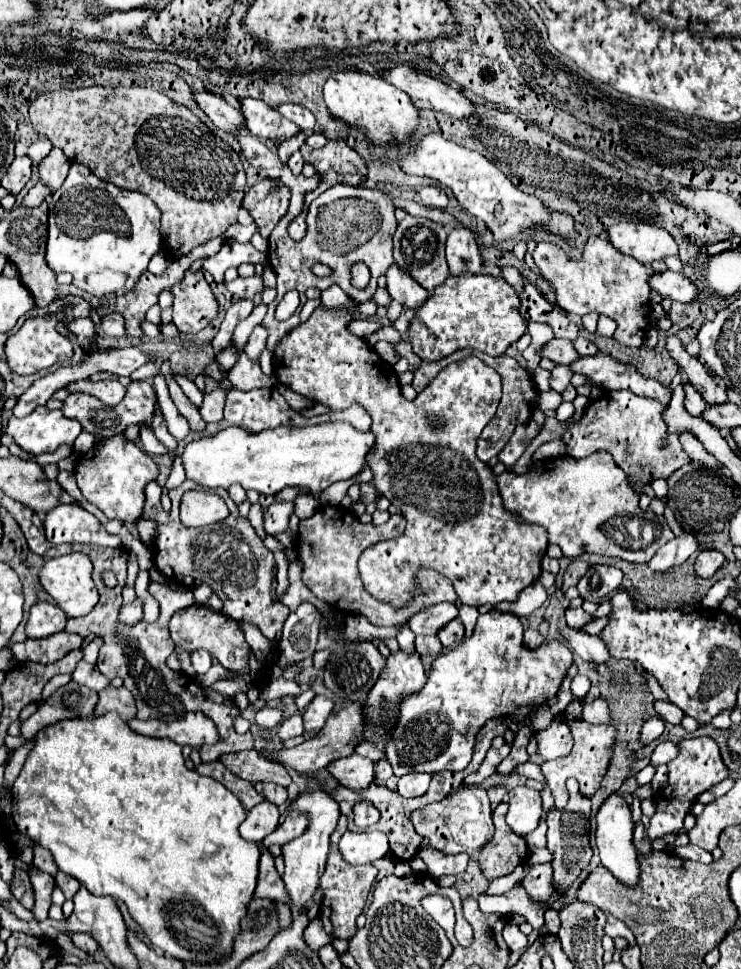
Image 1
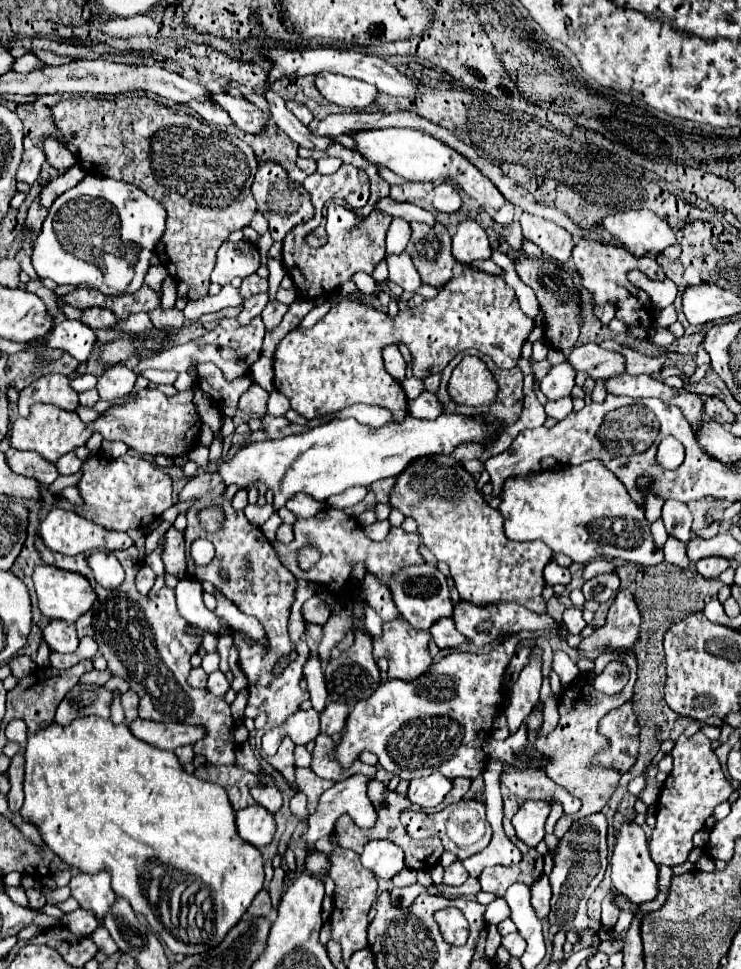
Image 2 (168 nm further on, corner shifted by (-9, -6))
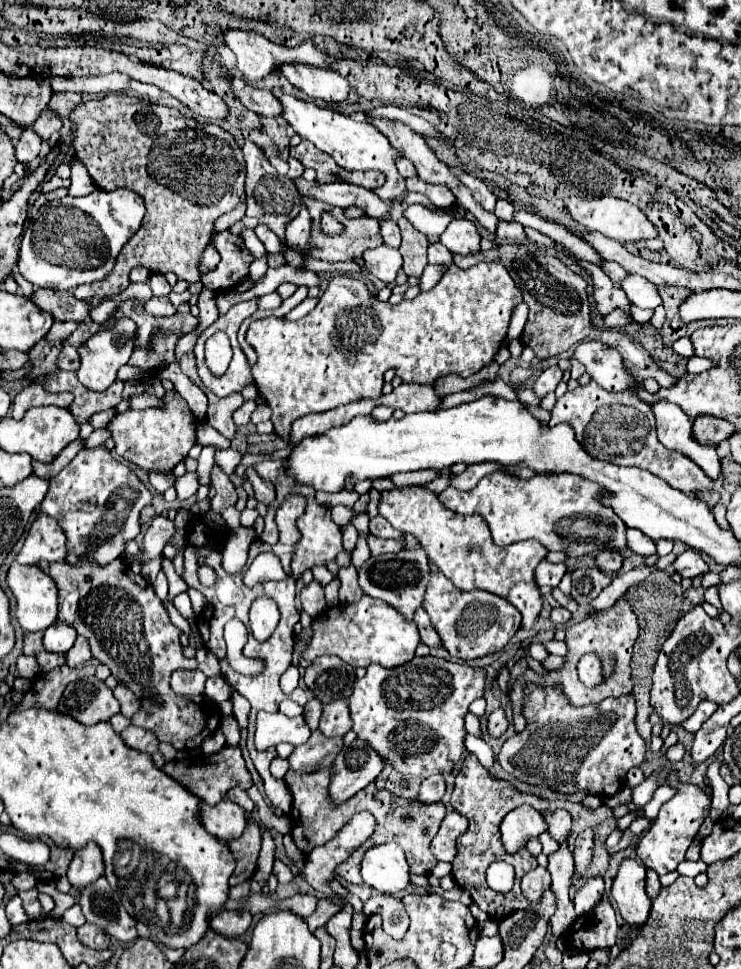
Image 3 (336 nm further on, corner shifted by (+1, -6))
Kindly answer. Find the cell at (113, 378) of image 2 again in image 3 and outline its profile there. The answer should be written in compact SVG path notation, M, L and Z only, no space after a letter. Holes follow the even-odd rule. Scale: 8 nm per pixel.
M120 318L120 320L114 322L112 330L100 332L100 334L92 336L84 346L80 346L82 364L80 364L80 370L76 372L76 376L88 390L104 392L106 388L110 388L116 382L118 368L128 362L128 358L134 350L134 332L136 332L134 322L128 320L128 318Z

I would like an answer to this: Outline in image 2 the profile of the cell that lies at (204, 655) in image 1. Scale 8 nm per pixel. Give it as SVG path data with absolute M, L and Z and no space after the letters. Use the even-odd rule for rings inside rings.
M218 670L218 672L214 672L214 674L210 674L208 676L208 692L212 692L212 694L216 694L218 698L220 696L224 696L226 692L228 692L228 688L230 688L230 682L226 680L226 676Z

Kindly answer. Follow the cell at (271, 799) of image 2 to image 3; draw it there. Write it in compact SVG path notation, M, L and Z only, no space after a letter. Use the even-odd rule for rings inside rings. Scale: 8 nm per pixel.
M234 788L234 790L230 790L228 800L236 802L238 806L242 806L248 814L250 814L250 812L252 812L252 808L254 808L254 802L252 802L252 800L250 800L250 796L246 794L246 790L242 790L242 788Z

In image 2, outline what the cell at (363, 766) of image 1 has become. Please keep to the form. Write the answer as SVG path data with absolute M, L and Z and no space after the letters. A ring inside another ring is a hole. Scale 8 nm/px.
M318 734L316 740L314 740L314 750L312 750L312 762L310 762L310 768L316 776L324 778L324 780L332 780L332 782L340 782L340 780L346 780L348 776L354 776L354 774L368 774L370 778L374 778L376 774L376 766L368 766L360 760L356 760L350 768L342 768L338 762L336 762L336 756L334 756L334 746L332 746L332 738L328 734Z

